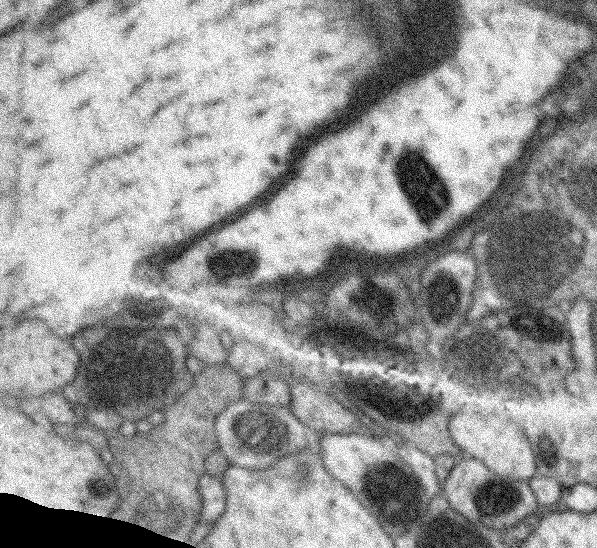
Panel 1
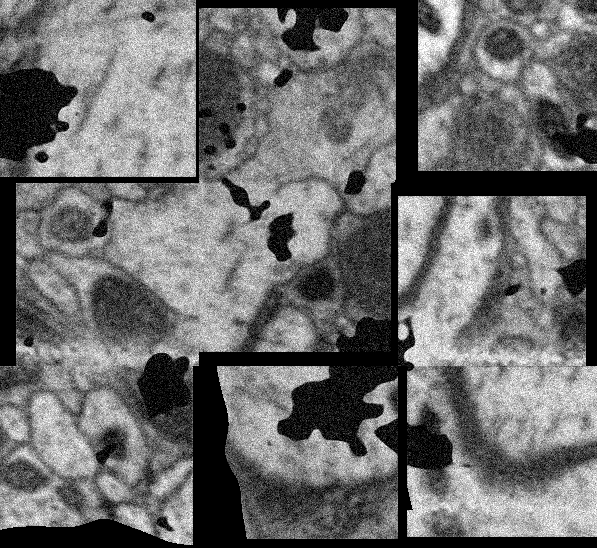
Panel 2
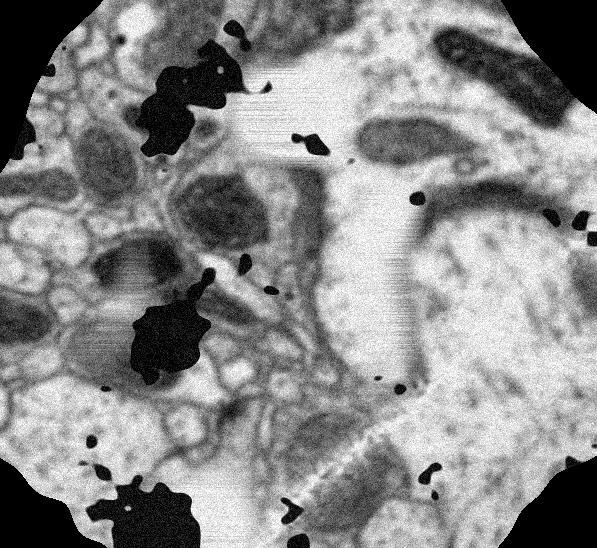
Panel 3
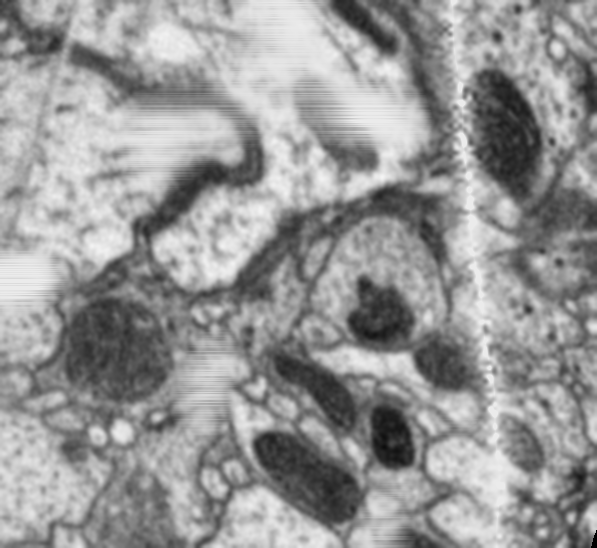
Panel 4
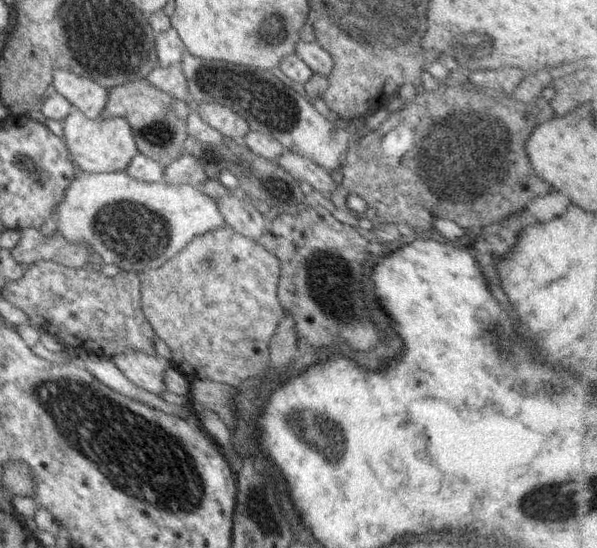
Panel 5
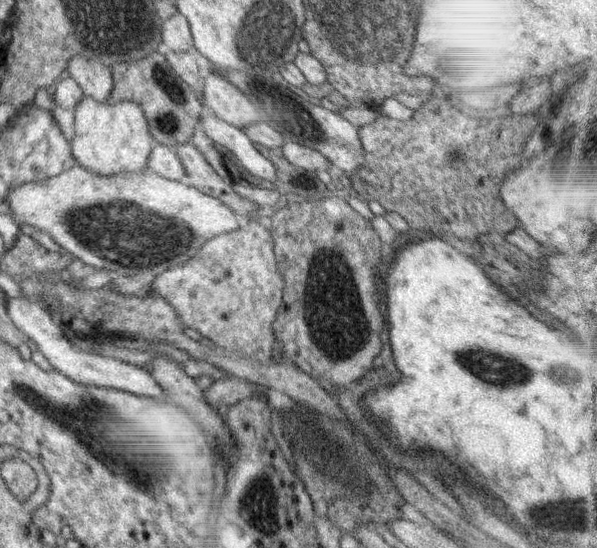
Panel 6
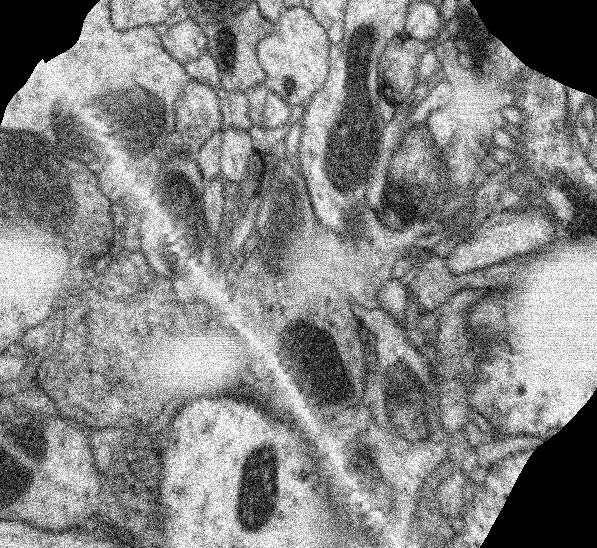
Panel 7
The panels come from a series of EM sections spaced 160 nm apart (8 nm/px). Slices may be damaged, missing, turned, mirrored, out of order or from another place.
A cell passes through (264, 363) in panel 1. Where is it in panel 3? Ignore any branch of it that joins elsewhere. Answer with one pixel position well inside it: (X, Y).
(276, 342)

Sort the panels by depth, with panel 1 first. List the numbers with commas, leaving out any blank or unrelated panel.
1, 2, 3, 4, 5, 6, 7

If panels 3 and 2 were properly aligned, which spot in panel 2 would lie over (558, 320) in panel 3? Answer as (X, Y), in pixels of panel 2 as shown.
(107, 116)

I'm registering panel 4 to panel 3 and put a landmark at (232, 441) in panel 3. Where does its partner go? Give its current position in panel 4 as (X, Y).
(198, 426)

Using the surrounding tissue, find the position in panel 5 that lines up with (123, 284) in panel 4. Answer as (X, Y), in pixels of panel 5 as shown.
(474, 224)

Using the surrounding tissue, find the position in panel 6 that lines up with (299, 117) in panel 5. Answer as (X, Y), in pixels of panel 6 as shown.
(304, 116)

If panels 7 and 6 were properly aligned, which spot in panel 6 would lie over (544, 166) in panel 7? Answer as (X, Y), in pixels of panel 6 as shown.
(63, 430)

